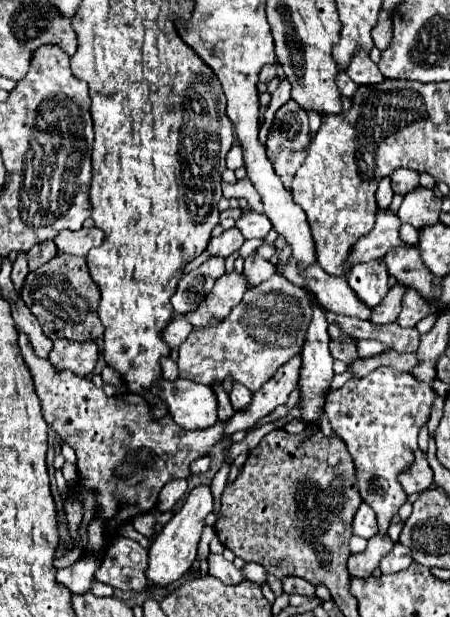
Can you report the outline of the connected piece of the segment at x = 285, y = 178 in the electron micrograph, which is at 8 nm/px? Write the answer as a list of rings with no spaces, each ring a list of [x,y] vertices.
[[[303,119],[301,129],[293,135],[293,139],[287,139],[281,129],[271,129],[267,137],[267,157],[273,163],[275,173],[281,177],[285,187],[291,187],[291,179],[295,171],[301,167],[301,163],[307,157],[307,147],[309,147],[309,125]]]

